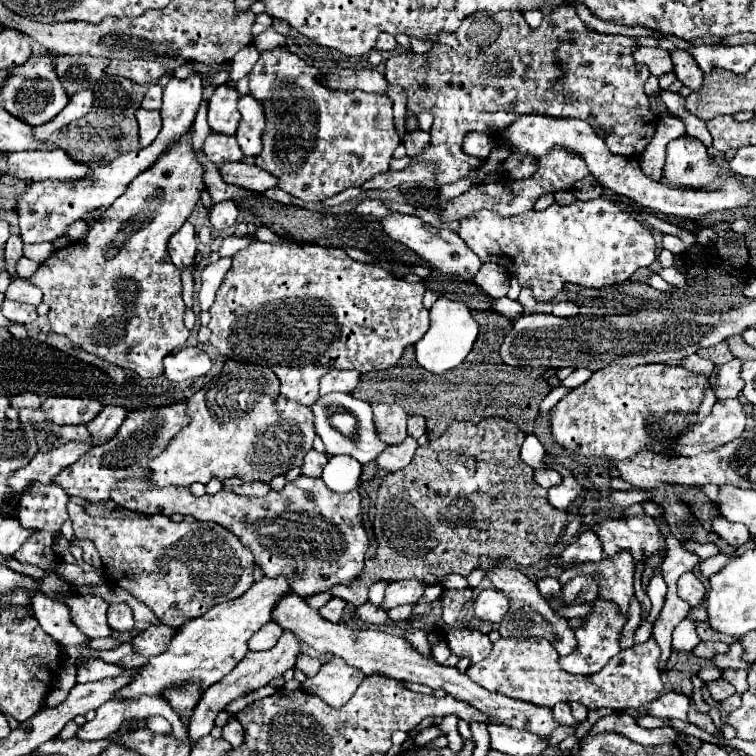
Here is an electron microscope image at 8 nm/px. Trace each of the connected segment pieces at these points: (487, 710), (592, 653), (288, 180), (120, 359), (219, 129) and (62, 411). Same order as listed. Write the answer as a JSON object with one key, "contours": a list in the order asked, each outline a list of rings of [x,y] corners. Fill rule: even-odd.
{"contours":[[[[288,592],[278,600],[278,604],[272,610],[272,620],[282,628],[290,630],[296,638],[300,638],[304,644],[312,646],[318,652],[340,656],[346,664],[362,670],[364,674],[380,674],[380,676],[390,676],[396,680],[408,680],[408,682],[418,682],[424,686],[430,686],[432,690],[444,690],[446,694],[456,696],[458,700],[464,700],[472,704],[476,710],[488,716],[490,724],[506,724],[510,728],[526,730],[538,736],[550,736],[558,726],[562,726],[552,708],[536,706],[524,700],[514,700],[510,696],[502,696],[498,692],[488,692],[480,684],[472,682],[466,672],[460,672],[458,668],[442,666],[438,664],[432,656],[422,656],[406,638],[402,636],[390,636],[380,630],[352,630],[344,624],[334,624],[328,620],[322,620],[322,616],[312,610],[300,596],[294,592]]],[[[600,596],[592,602],[592,612],[584,618],[584,624],[574,628],[574,634],[576,634],[576,648],[572,654],[568,656],[562,656],[560,658],[560,666],[572,674],[596,674],[600,672],[608,660],[612,656],[616,656],[616,652],[620,652],[620,634],[622,634],[622,628],[626,624],[626,618],[620,610],[620,606],[616,602],[610,602],[610,600],[602,600]]],[[[286,46],[260,52],[258,62],[248,74],[250,94],[264,102],[268,116],[268,128],[264,130],[264,152],[256,158],[256,166],[278,176],[278,188],[304,202],[326,200],[350,186],[362,186],[372,176],[386,172],[392,152],[400,144],[392,118],[392,102],[386,94],[368,94],[360,90],[348,94],[330,92],[314,80],[316,74],[318,70],[314,66],[308,66]]],[[[190,128],[184,136],[180,136],[180,140],[172,142],[170,148],[160,156],[160,160],[156,160],[148,170],[140,172],[140,174],[128,184],[126,192],[124,192],[112,206],[108,206],[108,208],[102,212],[102,218],[100,218],[96,224],[90,226],[88,234],[86,234],[82,240],[76,240],[72,246],[66,246],[66,248],[62,248],[62,250],[54,250],[52,256],[50,256],[46,262],[42,262],[40,268],[28,278],[30,284],[38,286],[38,288],[44,292],[44,302],[50,306],[48,320],[50,320],[52,330],[54,330],[56,334],[68,336],[74,346],[78,346],[78,348],[82,348],[82,350],[86,350],[86,352],[90,352],[90,354],[96,354],[96,356],[100,356],[100,358],[104,358],[104,360],[108,360],[108,362],[112,362],[112,364],[118,364],[118,366],[128,368],[128,370],[134,370],[134,372],[138,372],[138,376],[142,376],[142,378],[154,378],[154,376],[162,374],[162,372],[164,372],[162,358],[164,358],[166,354],[170,354],[172,350],[180,348],[180,346],[186,342],[188,334],[190,334],[188,328],[184,326],[184,308],[186,308],[186,306],[184,306],[184,300],[182,300],[180,270],[172,264],[172,260],[170,260],[170,256],[168,256],[168,252],[166,252],[166,242],[168,242],[168,238],[184,224],[184,220],[188,218],[186,214],[190,214],[190,212],[196,208],[196,204],[198,204],[198,200],[200,200],[200,194],[206,190],[204,168],[202,168],[202,164],[198,162],[196,150],[192,148],[192,134],[194,134],[194,128]]],[[[220,84],[214,88],[214,94],[208,100],[208,124],[212,132],[234,136],[240,122],[240,112],[236,108],[238,104],[238,92],[236,88],[228,84]]],[[[52,396],[42,404],[46,420],[54,420],[58,424],[86,424],[96,418],[102,408],[104,404],[100,400],[70,396]]]]}

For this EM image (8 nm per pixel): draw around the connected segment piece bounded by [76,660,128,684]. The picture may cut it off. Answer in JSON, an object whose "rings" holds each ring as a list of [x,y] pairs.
{"rings":[[[94,660],[92,664],[86,664],[84,668],[78,668],[76,674],[76,682],[94,682],[94,680],[102,680],[102,678],[112,678],[112,676],[120,676],[124,674],[128,668],[124,666],[116,666],[116,664],[106,664],[102,660]]]}

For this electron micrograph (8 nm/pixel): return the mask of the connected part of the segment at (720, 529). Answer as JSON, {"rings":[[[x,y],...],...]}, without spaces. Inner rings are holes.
{"rings":[[[718,514],[714,520],[712,520],[712,530],[724,538],[728,544],[732,544],[734,548],[742,546],[744,542],[750,540],[750,532],[746,526],[742,524],[734,524],[734,522],[728,522],[722,514]]]}

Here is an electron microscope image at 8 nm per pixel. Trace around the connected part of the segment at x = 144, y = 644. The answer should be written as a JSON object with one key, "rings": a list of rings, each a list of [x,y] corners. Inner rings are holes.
{"rings":[[[158,624],[158,626],[148,626],[144,632],[140,632],[136,638],[132,638],[130,642],[134,644],[136,652],[144,654],[144,656],[154,656],[164,652],[170,646],[170,640],[174,638],[174,634],[178,632],[178,628],[168,626],[168,624]]]}

